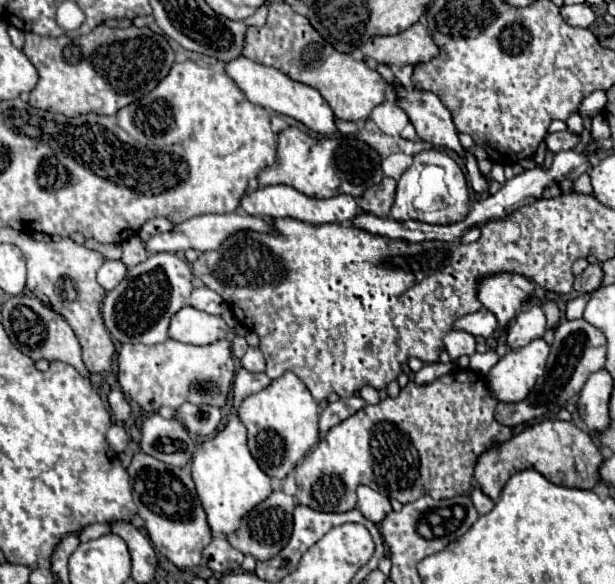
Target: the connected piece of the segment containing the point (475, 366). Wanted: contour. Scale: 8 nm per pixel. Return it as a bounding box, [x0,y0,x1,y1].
[470,351,498,375]

